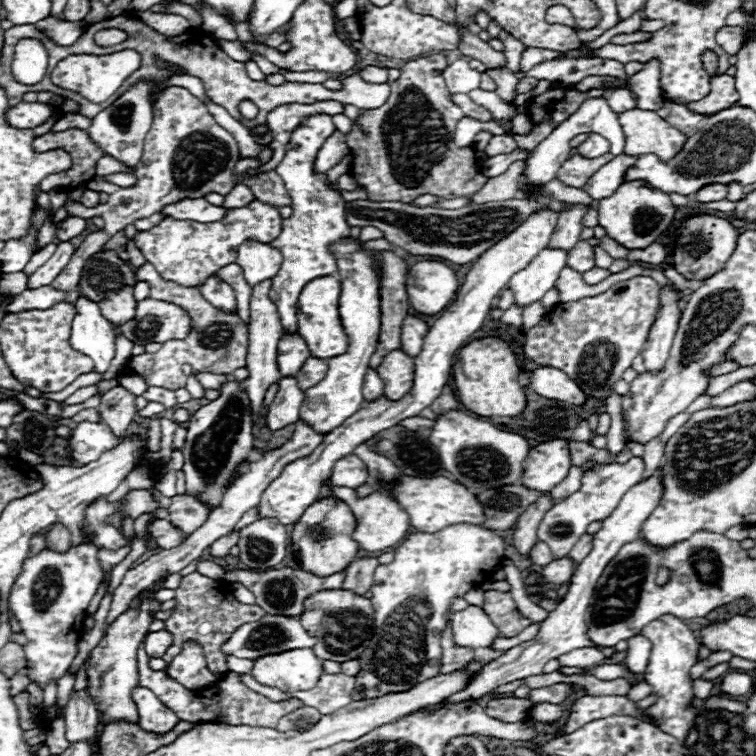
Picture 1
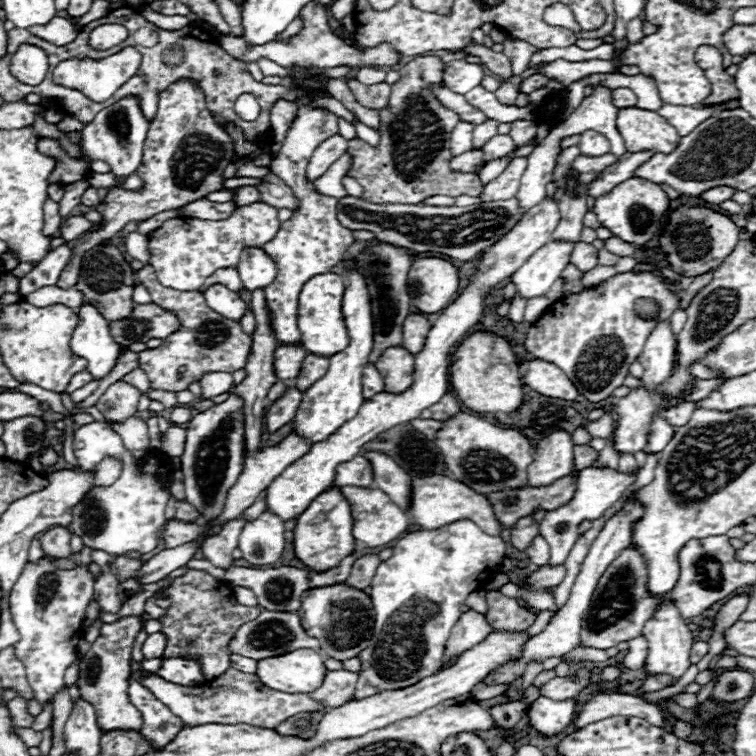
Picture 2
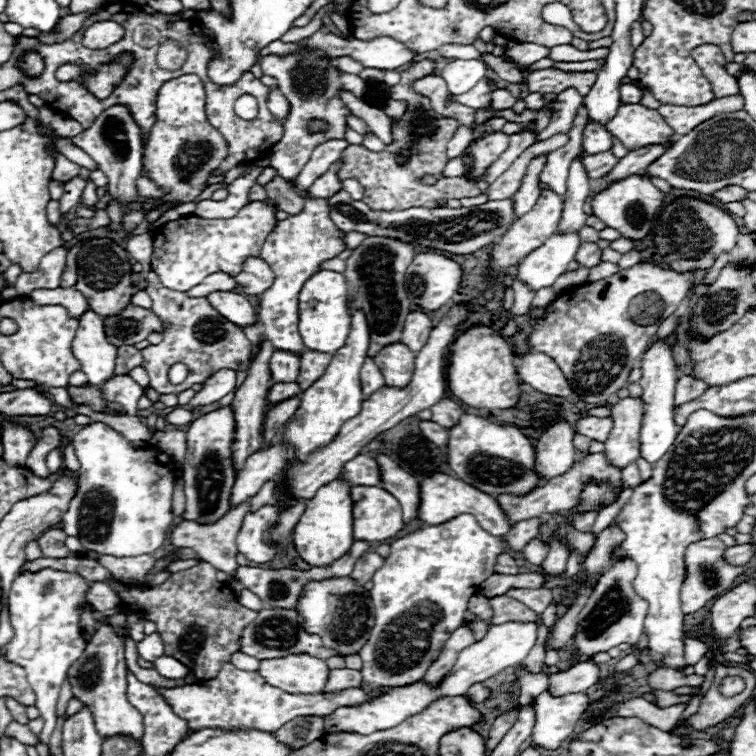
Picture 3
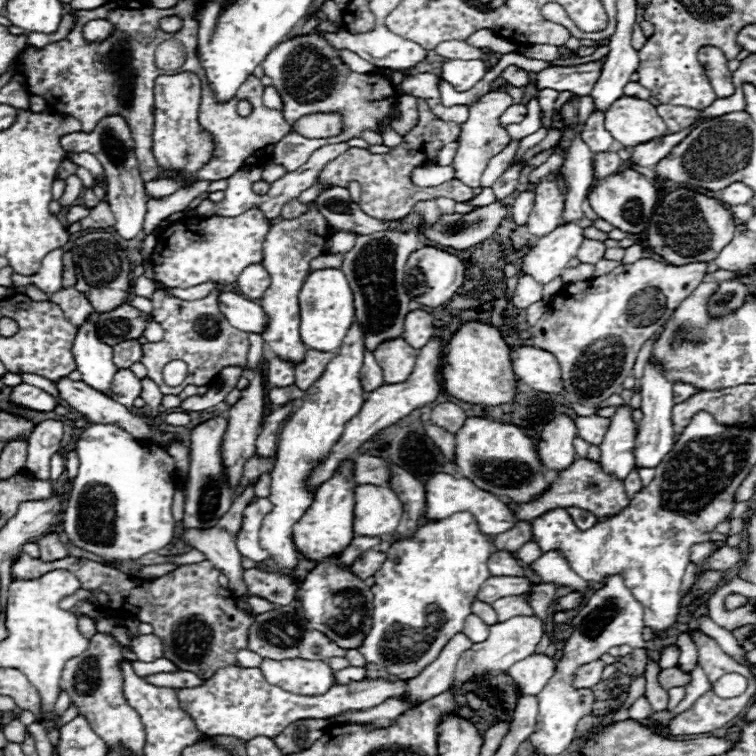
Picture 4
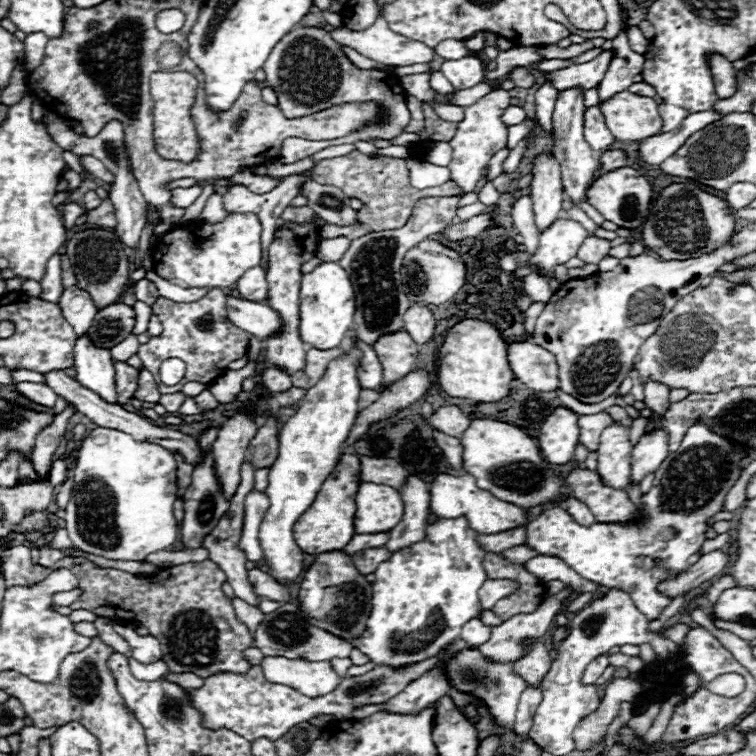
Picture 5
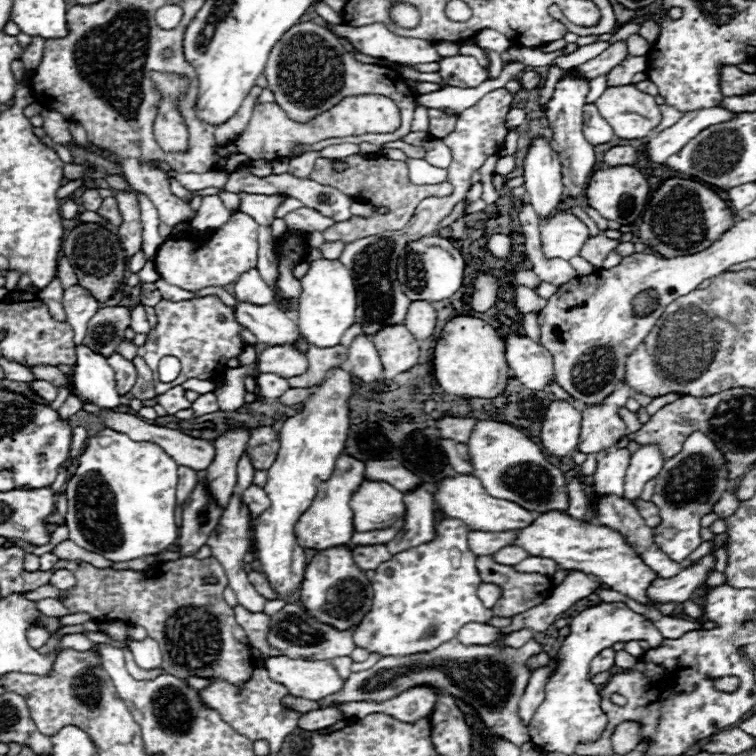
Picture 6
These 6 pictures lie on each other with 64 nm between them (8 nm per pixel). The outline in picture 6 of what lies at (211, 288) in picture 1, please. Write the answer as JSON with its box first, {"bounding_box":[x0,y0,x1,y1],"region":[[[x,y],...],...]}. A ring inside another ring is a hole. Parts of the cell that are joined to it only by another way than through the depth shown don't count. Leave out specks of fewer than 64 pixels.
{"bounding_box":[234,304,308,352],"region":[[[236,304],[234,316],[236,322],[248,328],[262,344],[298,344],[302,352],[308,350],[308,342],[300,336],[296,322],[274,304]]]}

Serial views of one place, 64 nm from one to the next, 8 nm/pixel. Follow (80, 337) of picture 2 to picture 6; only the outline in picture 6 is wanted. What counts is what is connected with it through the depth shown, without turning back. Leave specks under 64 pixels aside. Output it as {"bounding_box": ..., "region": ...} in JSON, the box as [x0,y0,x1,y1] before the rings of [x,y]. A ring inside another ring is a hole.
{"bounding_box":[74,344,122,408],"region":[[[84,344],[76,346],[76,364],[74,364],[74,384],[76,390],[94,400],[102,408],[118,408],[122,396],[116,390],[114,370],[108,364],[106,356],[100,356],[88,350]]]}

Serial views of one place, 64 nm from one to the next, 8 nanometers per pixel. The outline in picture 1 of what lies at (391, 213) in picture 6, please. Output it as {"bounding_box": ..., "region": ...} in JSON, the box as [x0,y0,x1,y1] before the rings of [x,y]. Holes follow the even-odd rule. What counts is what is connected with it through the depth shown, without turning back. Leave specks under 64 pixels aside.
{"bounding_box":[346,54,488,204],"region":[[[444,54],[420,56],[404,64],[400,78],[390,82],[390,96],[386,104],[374,110],[362,110],[358,122],[352,124],[352,130],[346,136],[352,150],[352,176],[368,192],[370,200],[396,200],[408,204],[422,194],[442,198],[470,198],[488,182],[488,178],[482,174],[480,164],[476,162],[476,150],[456,148],[452,144],[452,130],[456,128],[464,112],[460,112],[460,106],[450,106],[450,92],[442,76],[444,68],[448,68],[448,58]]]}

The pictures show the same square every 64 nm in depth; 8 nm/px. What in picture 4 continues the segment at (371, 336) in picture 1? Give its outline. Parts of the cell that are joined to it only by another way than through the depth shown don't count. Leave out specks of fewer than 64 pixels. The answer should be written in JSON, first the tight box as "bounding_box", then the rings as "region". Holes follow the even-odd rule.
{"bounding_box":[260,320,364,570],"region":[[[354,320],[342,348],[338,348],[338,354],[324,370],[324,376],[320,376],[320,380],[316,380],[316,384],[312,384],[312,388],[304,392],[304,402],[298,402],[296,412],[288,418],[286,426],[280,432],[278,460],[272,470],[272,488],[268,496],[274,508],[260,528],[260,544],[272,554],[272,560],[276,560],[280,568],[292,570],[292,566],[298,564],[298,550],[292,540],[292,526],[304,516],[314,500],[314,494],[304,488],[306,476],[320,462],[320,458],[330,452],[330,448],[342,436],[344,424],[354,418],[364,404],[364,390],[360,384],[364,350],[364,328],[360,328],[360,322]]]}

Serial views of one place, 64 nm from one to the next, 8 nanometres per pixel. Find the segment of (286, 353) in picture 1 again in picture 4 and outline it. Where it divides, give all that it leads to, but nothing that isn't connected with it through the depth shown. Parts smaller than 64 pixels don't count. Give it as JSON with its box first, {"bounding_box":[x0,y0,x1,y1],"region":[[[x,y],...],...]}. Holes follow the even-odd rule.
{"bounding_box":[266,356,294,386],"region":[[[278,356],[268,360],[266,366],[266,382],[268,386],[290,386],[294,384],[294,368],[290,360],[280,360]]]}

